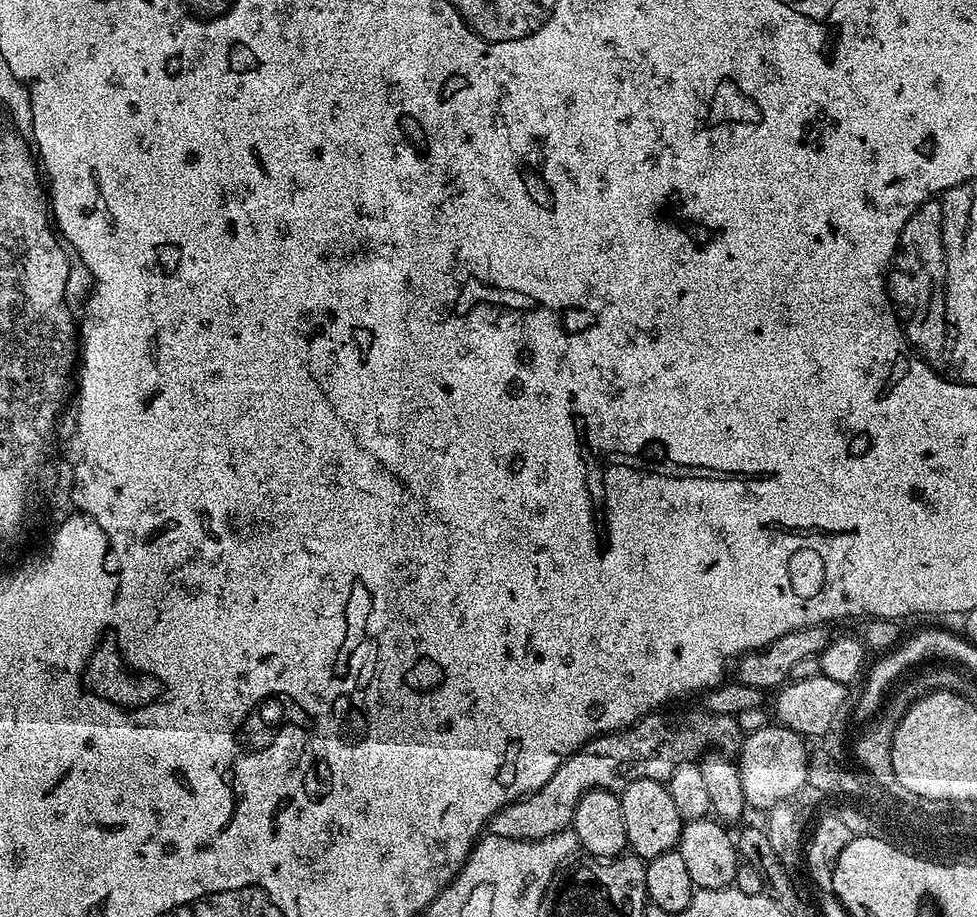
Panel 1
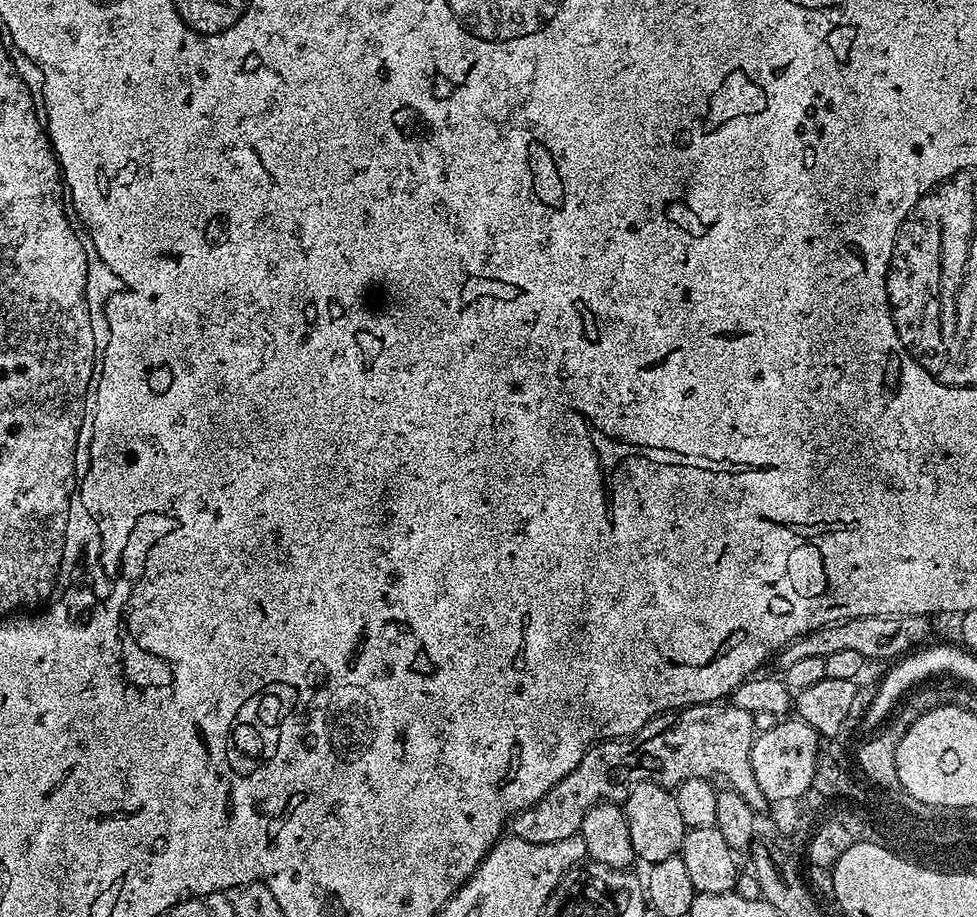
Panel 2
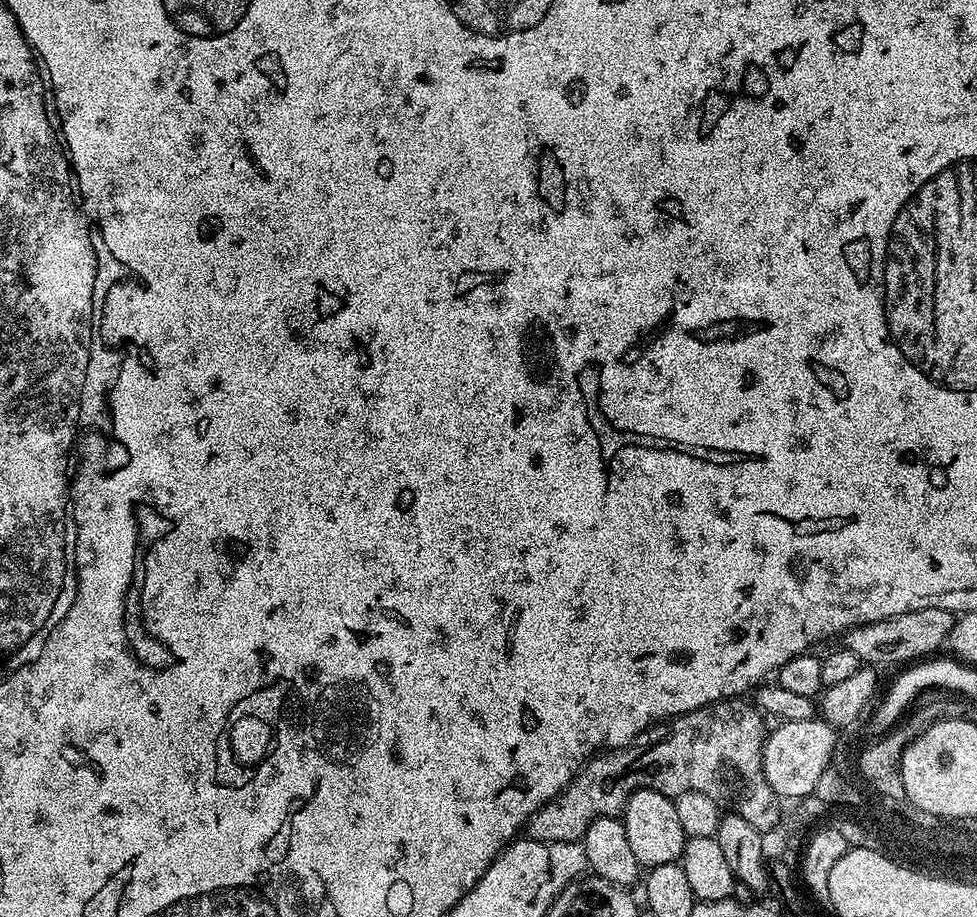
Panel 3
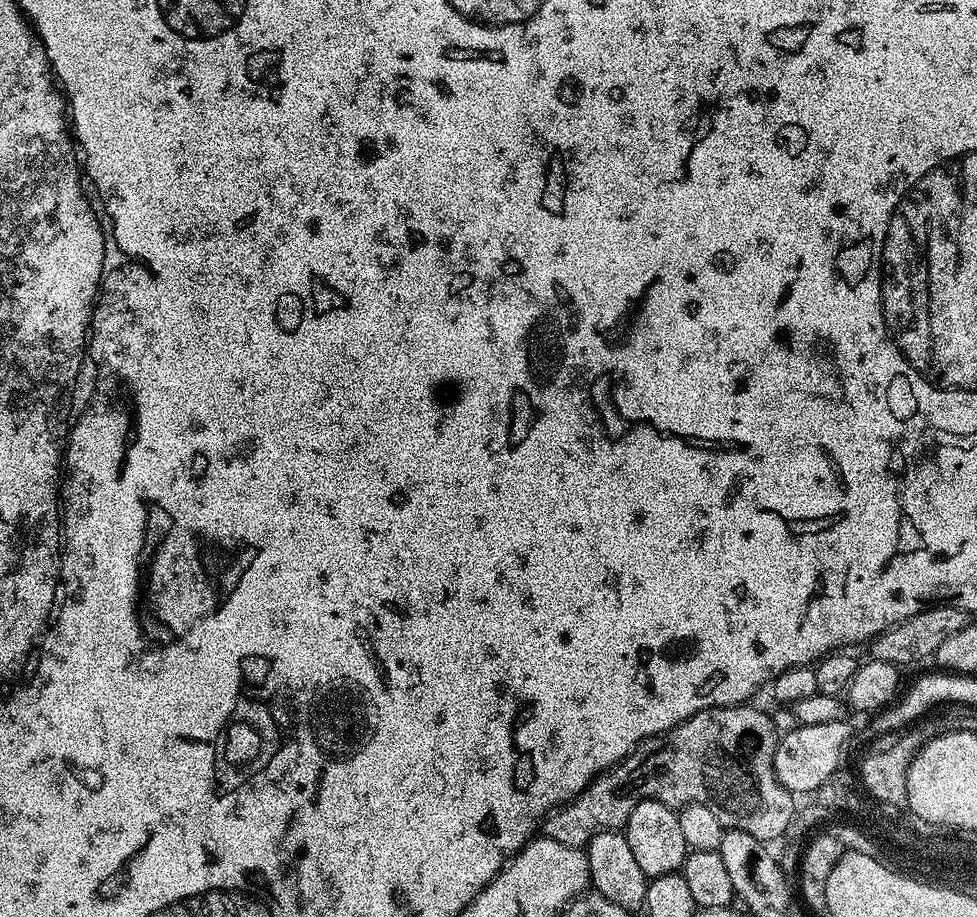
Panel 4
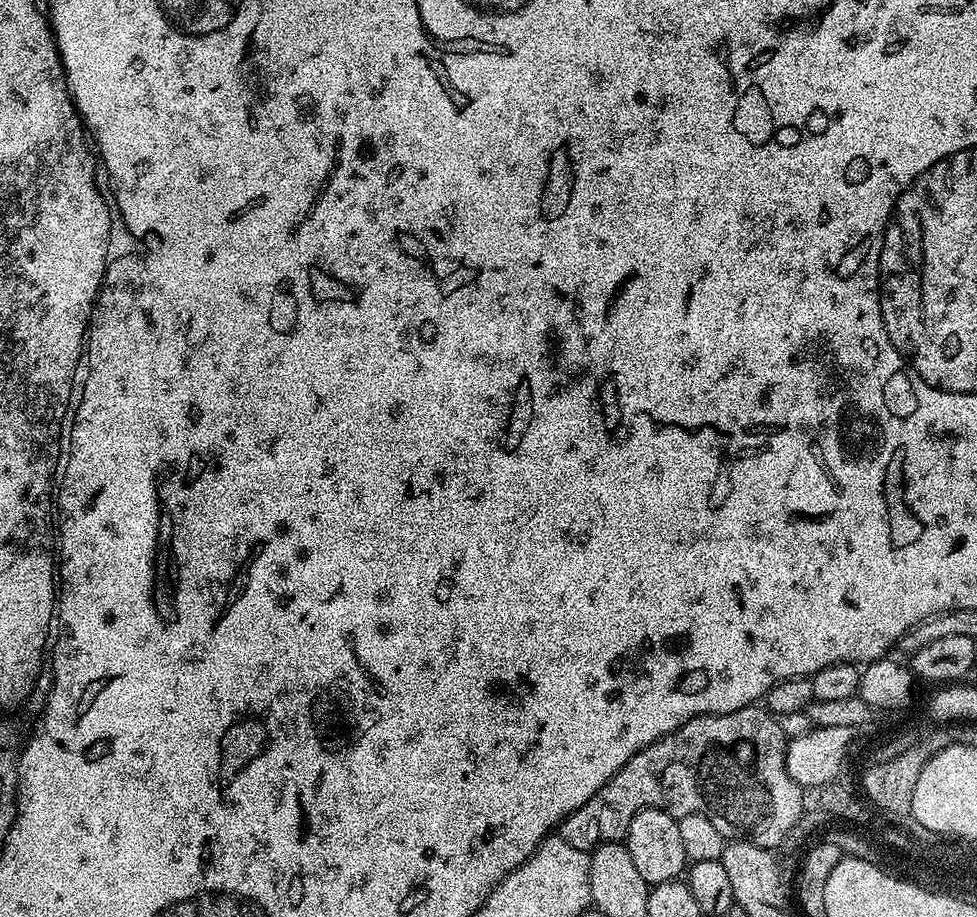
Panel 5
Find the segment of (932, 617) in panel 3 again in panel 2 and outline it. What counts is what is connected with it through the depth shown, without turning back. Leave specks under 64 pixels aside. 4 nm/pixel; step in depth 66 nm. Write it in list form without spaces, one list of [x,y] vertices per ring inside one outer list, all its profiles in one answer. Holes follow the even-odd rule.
[[[856,616],[848,620],[824,625],[787,645],[778,656],[779,667],[786,669],[799,659],[829,656],[841,650],[855,650],[866,660],[872,658],[896,658],[907,653],[913,646],[925,643],[931,630],[931,619],[926,616]]]

